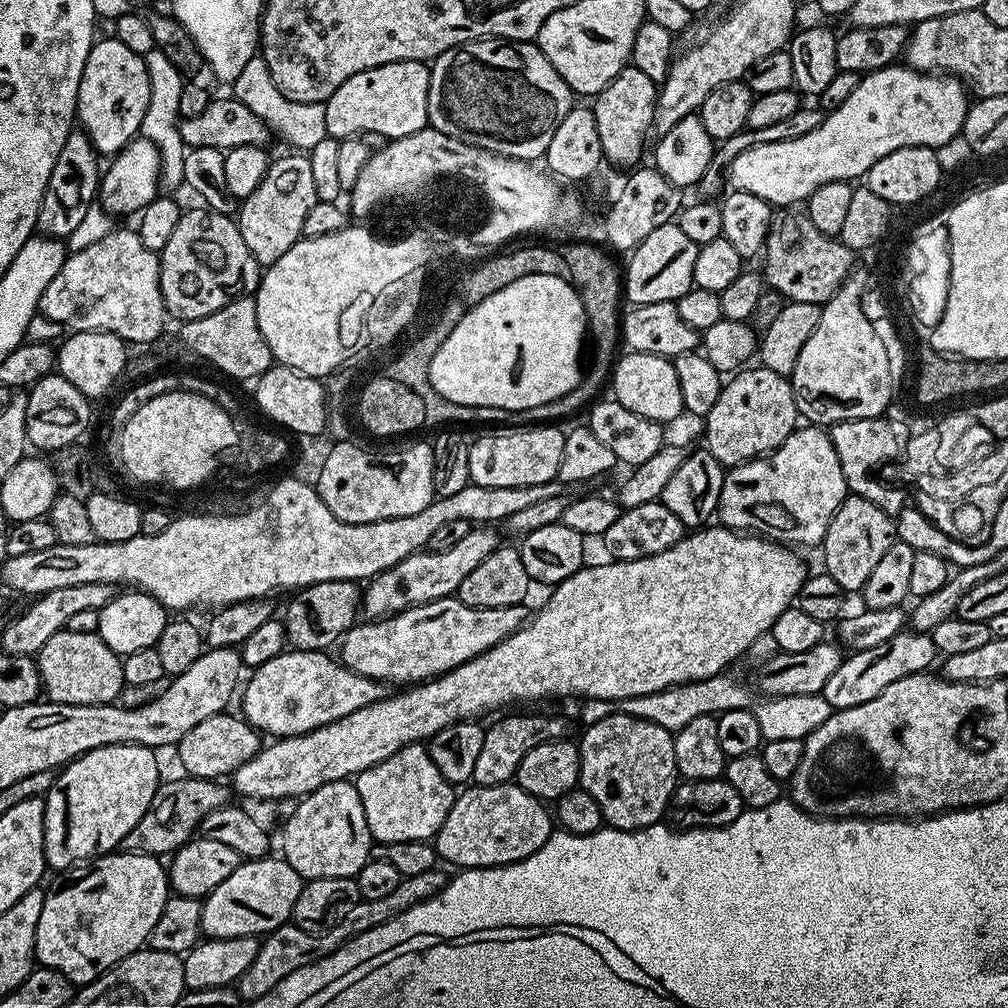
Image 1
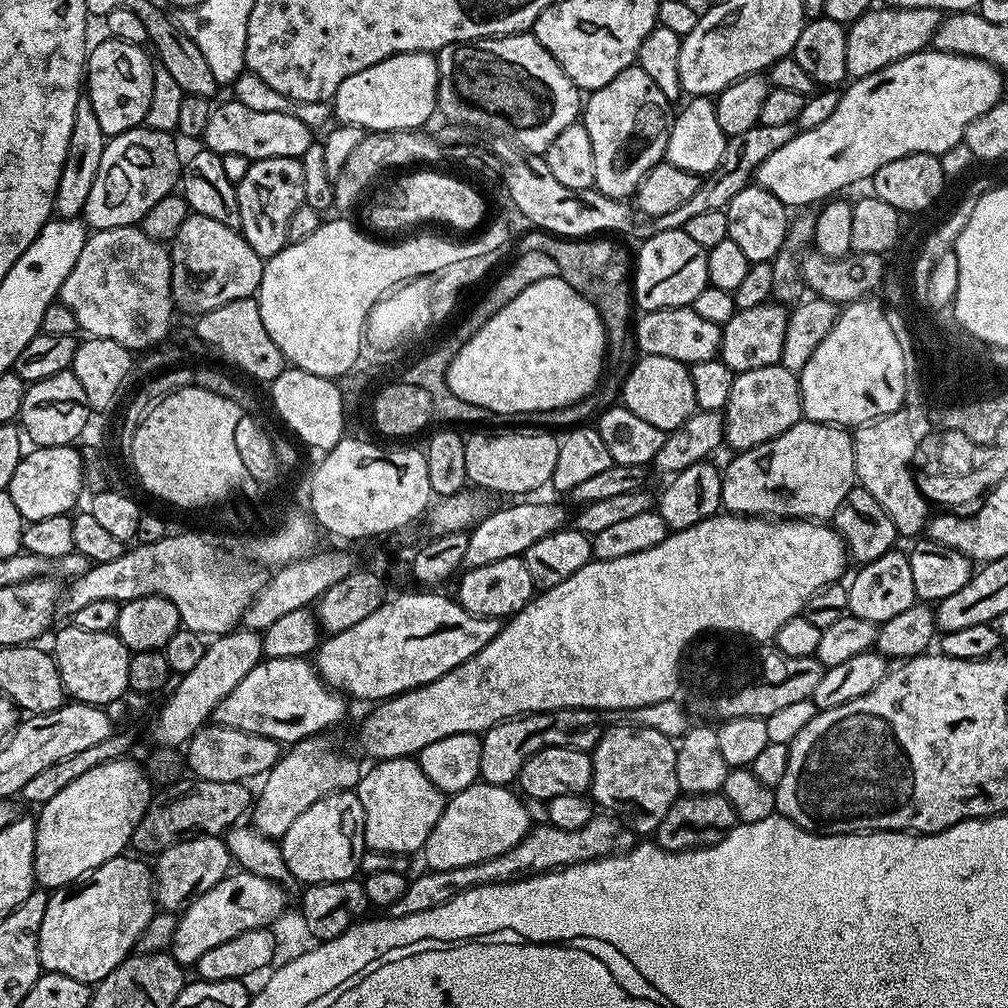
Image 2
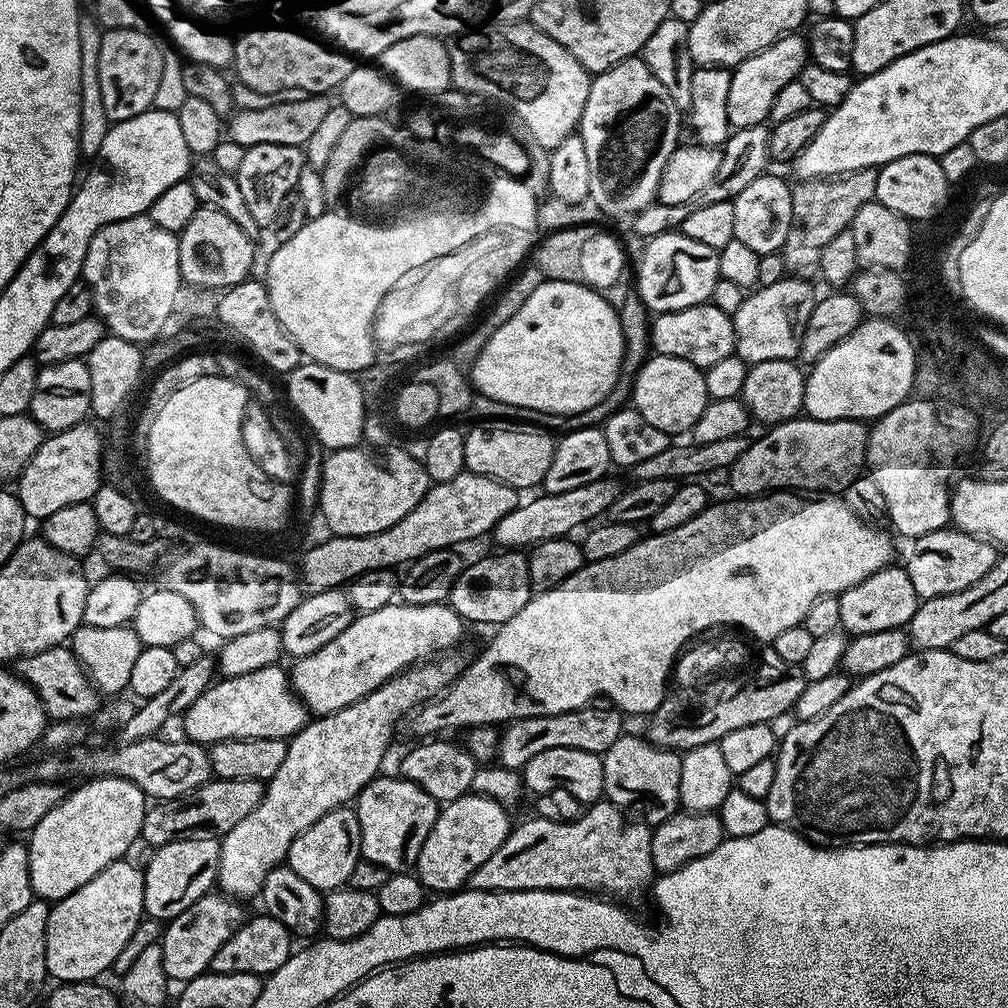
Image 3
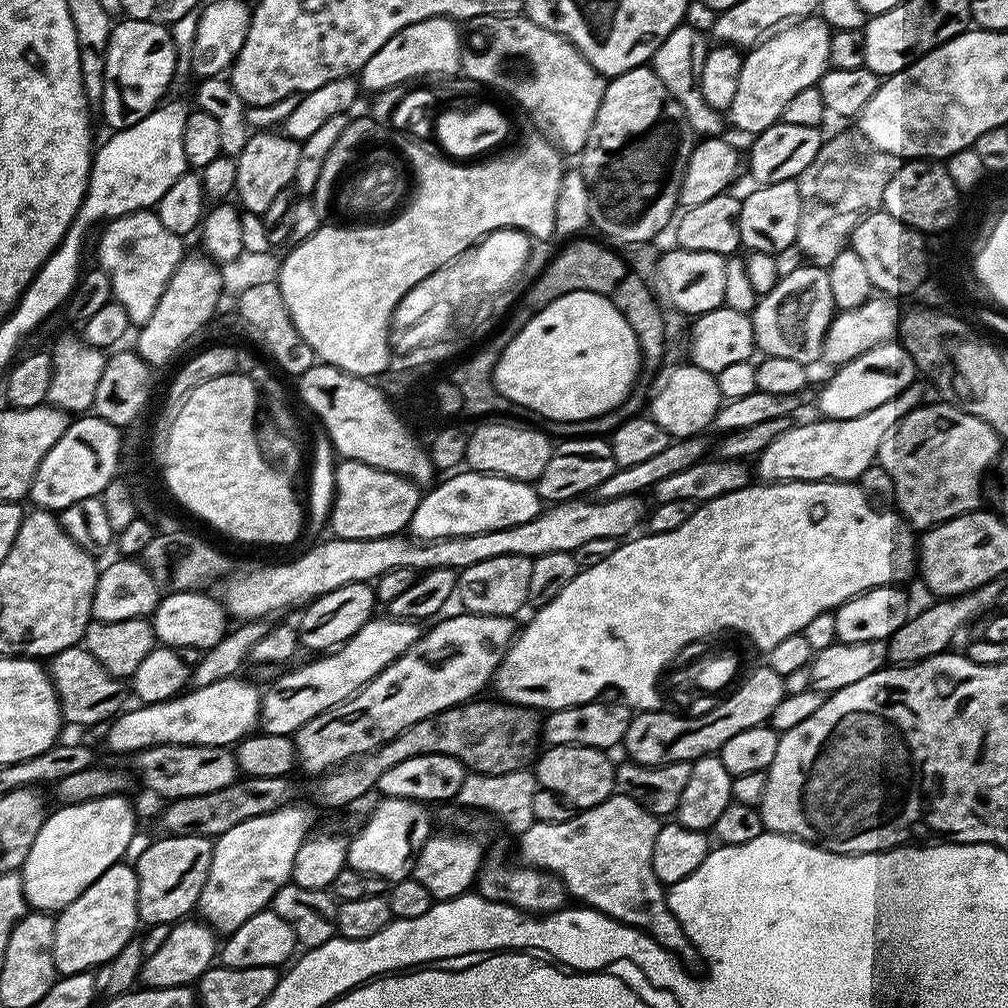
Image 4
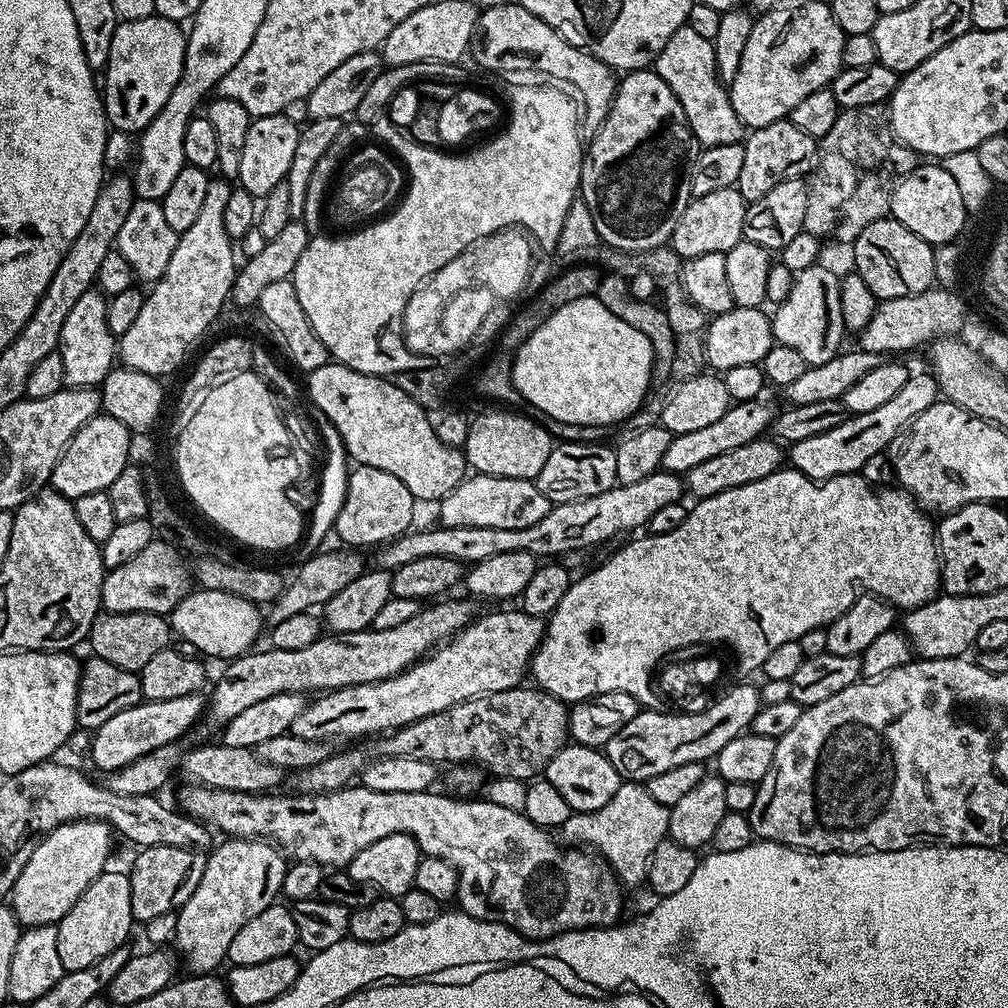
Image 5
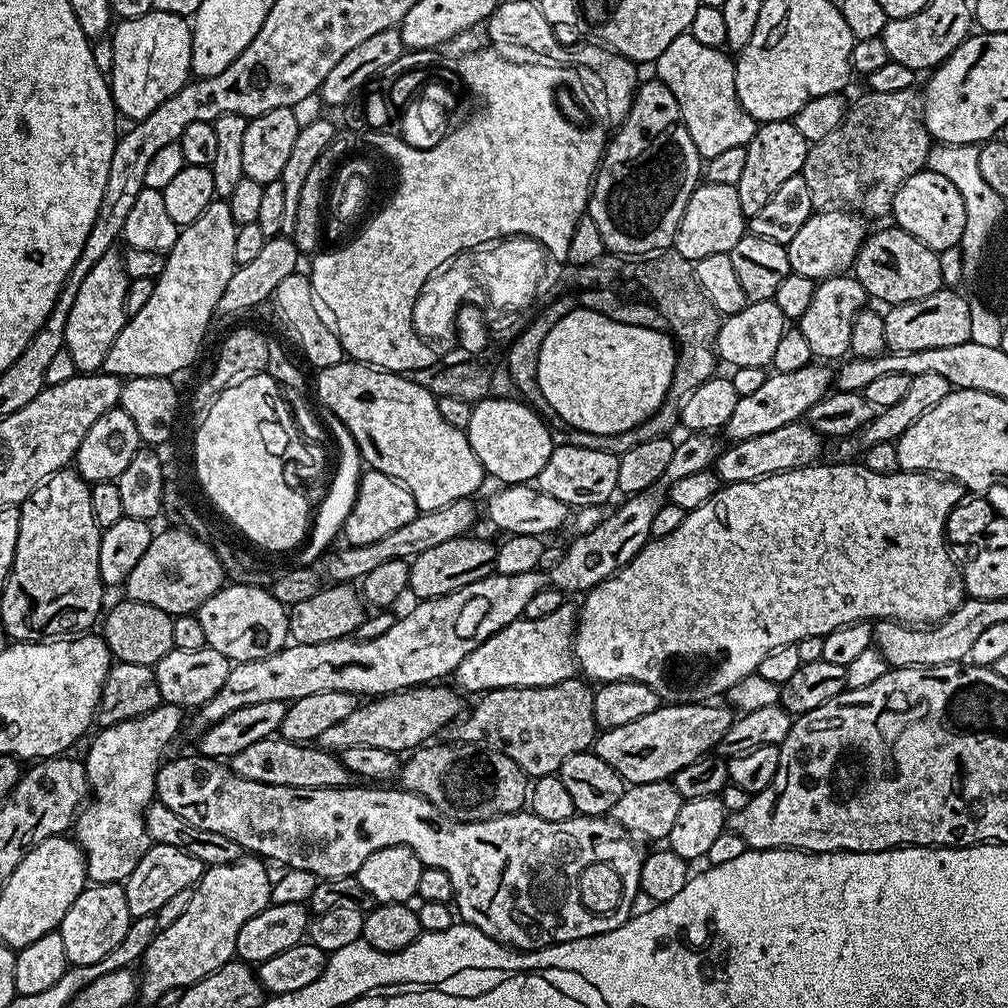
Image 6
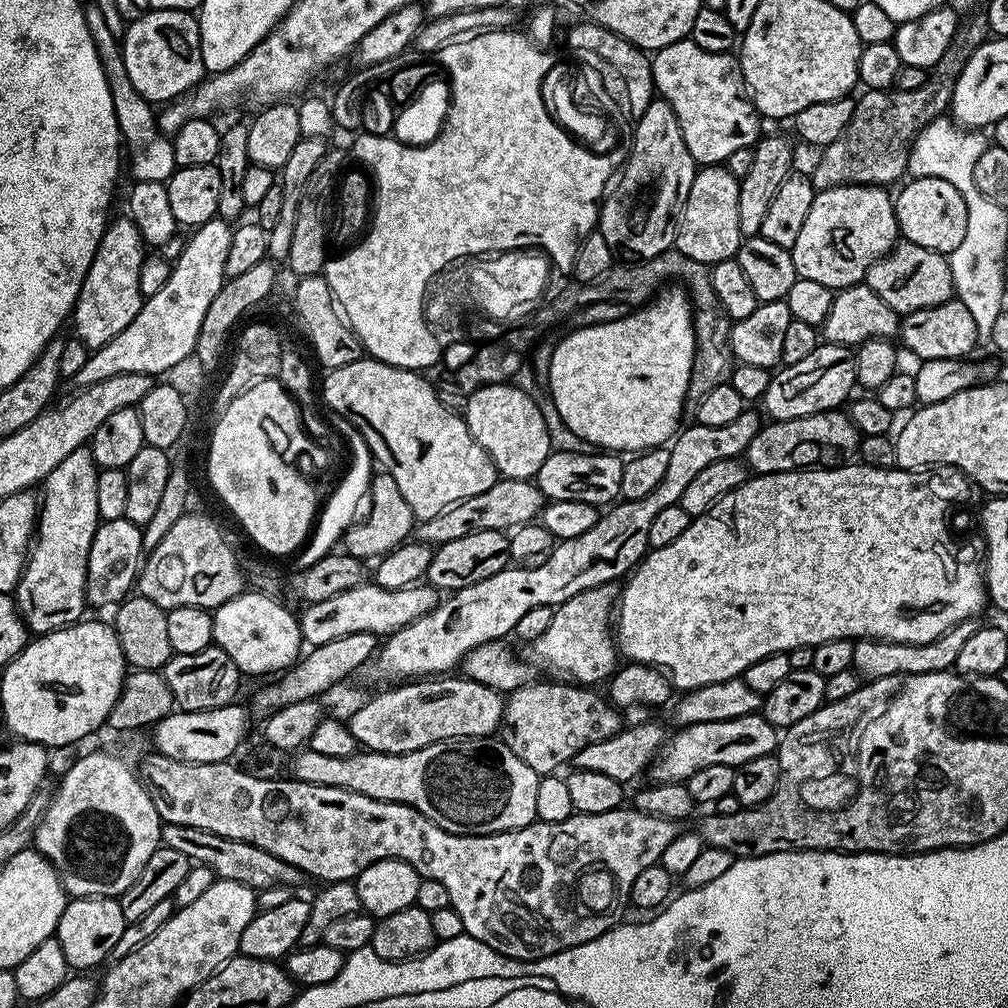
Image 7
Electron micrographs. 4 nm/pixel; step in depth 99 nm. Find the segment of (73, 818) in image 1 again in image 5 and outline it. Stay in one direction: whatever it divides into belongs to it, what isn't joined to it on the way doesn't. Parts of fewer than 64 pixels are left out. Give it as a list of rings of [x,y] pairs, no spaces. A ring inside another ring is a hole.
[[[78,820],[75,824],[58,826],[49,836],[44,837],[36,845],[34,854],[30,854],[30,862],[26,862],[22,874],[18,874],[10,893],[10,907],[21,925],[33,928],[43,924],[59,924],[61,918],[72,909],[74,902],[78,902],[80,895],[109,867],[112,836],[113,829],[103,820]]]

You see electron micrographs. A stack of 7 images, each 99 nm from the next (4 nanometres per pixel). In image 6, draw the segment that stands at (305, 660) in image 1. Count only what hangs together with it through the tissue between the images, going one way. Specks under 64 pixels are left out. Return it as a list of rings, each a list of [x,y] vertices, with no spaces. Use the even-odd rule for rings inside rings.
[[[161,703],[153,712],[112,728],[100,728],[82,763],[88,775],[91,799],[81,807],[75,827],[84,828],[78,843],[84,850],[88,880],[92,884],[119,884],[142,862],[150,841],[144,810],[156,794],[156,770],[165,759],[164,751],[180,728],[181,709]]]

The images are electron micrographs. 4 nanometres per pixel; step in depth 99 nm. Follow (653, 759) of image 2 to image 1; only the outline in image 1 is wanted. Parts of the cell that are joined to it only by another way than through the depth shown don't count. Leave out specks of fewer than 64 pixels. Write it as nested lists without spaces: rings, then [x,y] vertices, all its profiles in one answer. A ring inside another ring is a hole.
[[[621,712],[589,724],[583,731],[578,739],[579,787],[585,788],[602,806],[605,825],[633,832],[635,828],[661,823],[678,783],[673,733],[654,722],[630,718]]]

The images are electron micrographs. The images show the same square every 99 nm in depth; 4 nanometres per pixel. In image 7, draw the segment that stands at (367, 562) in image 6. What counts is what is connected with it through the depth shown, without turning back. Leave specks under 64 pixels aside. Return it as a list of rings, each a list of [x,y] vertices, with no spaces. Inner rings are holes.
[[[498,478],[494,486],[490,486],[482,494],[474,494],[474,498],[466,498],[446,510],[442,514],[434,514],[434,518],[417,523],[414,536],[417,541],[429,546],[439,546],[446,542],[454,542],[466,534],[474,534],[478,530],[498,530],[507,533],[513,528],[533,523],[544,509],[546,498],[532,480],[506,480]]]

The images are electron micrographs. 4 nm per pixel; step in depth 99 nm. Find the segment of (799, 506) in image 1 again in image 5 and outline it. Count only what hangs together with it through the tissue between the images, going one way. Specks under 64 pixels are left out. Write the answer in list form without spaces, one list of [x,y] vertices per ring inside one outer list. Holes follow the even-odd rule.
[[[913,371],[906,378],[902,390],[890,398],[890,402],[878,406],[874,410],[857,412],[849,415],[834,430],[826,430],[826,434],[814,434],[814,438],[802,438],[802,442],[791,445],[790,464],[797,472],[808,476],[811,480],[829,480],[835,476],[850,476],[859,473],[866,466],[866,461],[874,458],[874,454],[885,451],[888,443],[899,436],[920,412],[925,412],[931,404],[941,399],[940,387],[931,371]]]

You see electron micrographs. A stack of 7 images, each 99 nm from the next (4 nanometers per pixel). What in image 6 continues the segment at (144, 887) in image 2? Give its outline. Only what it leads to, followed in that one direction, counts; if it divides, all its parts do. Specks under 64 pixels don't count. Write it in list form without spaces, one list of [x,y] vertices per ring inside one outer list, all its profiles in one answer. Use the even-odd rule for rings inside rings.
[[[123,883],[92,884],[74,898],[74,906],[66,910],[66,918],[62,918],[59,931],[62,942],[66,946],[66,958],[69,965],[90,966],[94,962],[102,962],[122,938],[126,938],[126,930],[133,922],[130,906],[126,906],[126,894]]]

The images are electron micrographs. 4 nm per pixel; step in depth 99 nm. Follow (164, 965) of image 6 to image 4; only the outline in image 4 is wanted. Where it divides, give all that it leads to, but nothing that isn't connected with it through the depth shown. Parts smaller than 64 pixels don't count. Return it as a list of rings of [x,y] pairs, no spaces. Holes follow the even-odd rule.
[[[289,802],[270,814],[238,822],[238,826],[230,826],[230,830],[215,837],[210,874],[198,905],[199,915],[213,932],[235,931],[248,919],[265,911],[279,888],[291,881],[294,854],[298,854],[313,831],[311,810],[296,803]]]

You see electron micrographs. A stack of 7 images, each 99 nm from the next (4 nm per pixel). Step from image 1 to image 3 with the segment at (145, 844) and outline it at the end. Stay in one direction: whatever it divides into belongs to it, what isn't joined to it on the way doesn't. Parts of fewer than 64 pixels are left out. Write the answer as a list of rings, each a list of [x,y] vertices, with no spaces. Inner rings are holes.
[[[213,778],[178,798],[155,801],[144,813],[140,840],[157,849],[179,840],[197,840],[211,836],[223,838],[227,832],[234,830],[234,826],[238,826],[238,822],[242,822],[242,818],[248,817],[256,809],[258,802],[262,802],[265,787],[263,780]]]

